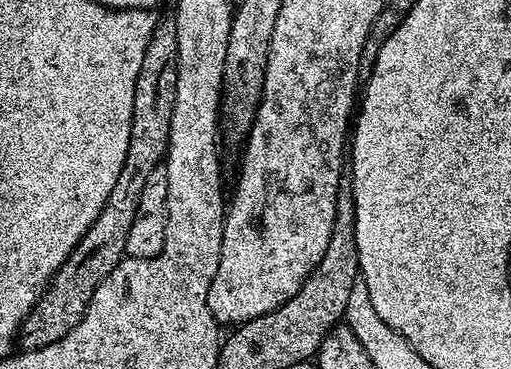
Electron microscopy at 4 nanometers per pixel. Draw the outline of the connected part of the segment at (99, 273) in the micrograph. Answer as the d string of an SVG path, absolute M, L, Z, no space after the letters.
M160 19L149 38L149 46L143 50L141 70L137 72L135 93L133 94L133 114L129 129L129 150L125 166L119 169L117 186L105 202L101 214L93 226L83 236L81 242L69 254L63 265L55 272L54 279L43 293L35 309L23 321L23 327L17 336L17 344L24 352L36 352L69 334L81 322L93 290L119 265L127 251L129 226L137 214L137 202L141 198L141 186L145 186L145 177L151 171L153 162L166 157L169 142L169 126L175 101L175 59L177 58L177 30L174 19Z

